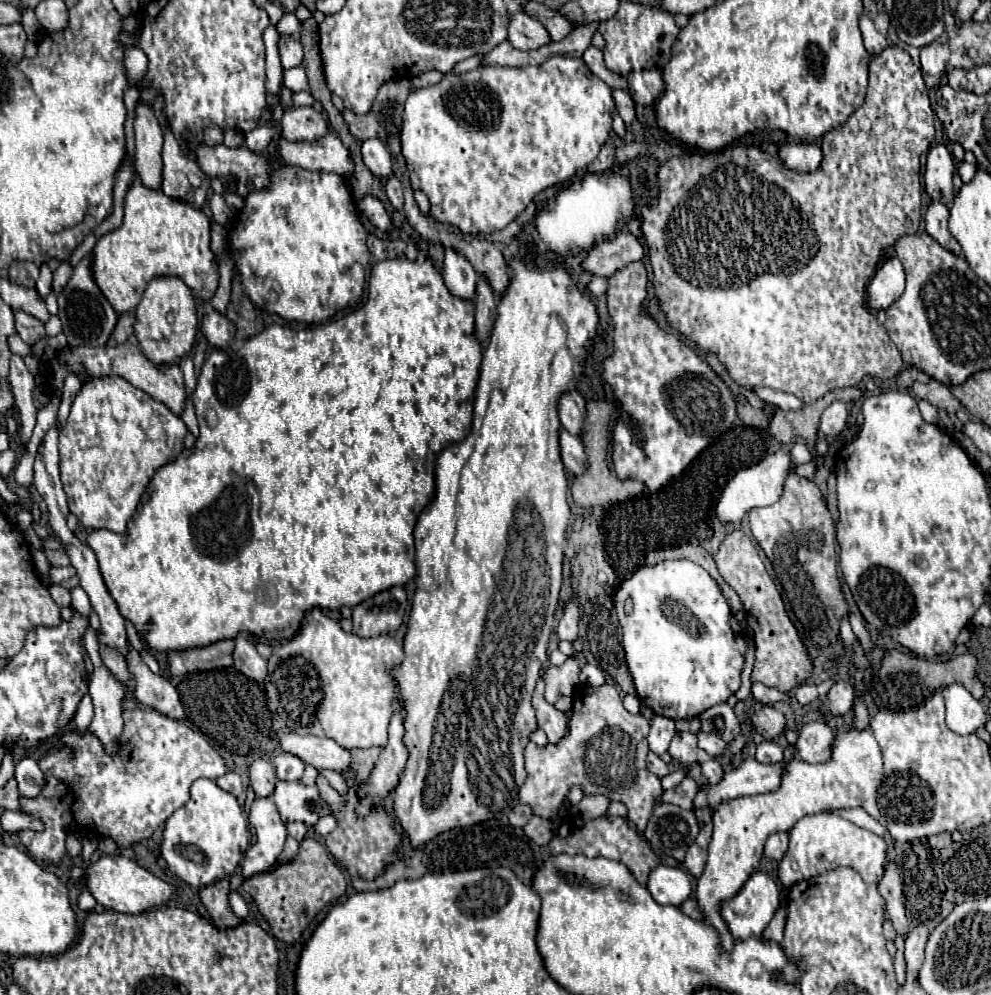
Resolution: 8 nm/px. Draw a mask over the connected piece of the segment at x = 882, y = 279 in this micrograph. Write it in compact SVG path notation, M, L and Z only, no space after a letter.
M897 257L885 261L867 285L867 307L887 311L905 289L905 271Z

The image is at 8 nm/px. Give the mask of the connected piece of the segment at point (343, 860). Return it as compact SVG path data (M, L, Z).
M320 775L317 778L317 787L321 791L323 801L327 801L331 805L333 815L337 817L337 829L325 837L325 845L333 853L333 857L341 865L347 867L347 871L351 875L359 875L361 879L375 879L377 875L381 875L385 871L387 863L391 861L391 857L395 853L395 845L399 843L399 835L393 827L393 817L389 813L379 811L377 807L373 807L373 811L365 819L359 819L355 813L357 795L355 795L353 777L349 777L347 783L349 783L349 791L347 791L347 799L343 799L337 791L333 791L329 787L329 782L325 777Z

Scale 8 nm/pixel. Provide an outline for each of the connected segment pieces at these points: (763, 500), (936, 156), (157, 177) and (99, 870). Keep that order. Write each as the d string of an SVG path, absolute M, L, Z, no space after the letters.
M777 451L773 455L767 455L763 461L759 461L757 465L749 467L749 469L741 469L729 483L727 487L723 489L719 501L717 501L717 507L715 507L715 515L723 521L731 521L731 523L737 523L745 517L745 513L749 513L753 507L767 507L767 505L773 505L779 497L781 497L781 491L783 491L783 485L785 485L785 479L787 475L791 473L793 469L793 461L791 461L791 455L789 451Z
M935 145L929 149L925 163L925 191L931 199L945 205L953 203L953 171L955 163L945 145Z
M147 105L135 109L135 167L141 183L149 189L161 189L161 149L163 131L155 113Z
M111 855L111 857L99 857L97 861L89 865L73 865L69 871L69 883L73 885L85 885L95 901L107 909L119 911L119 913L143 913L147 909L153 909L173 897L173 887L159 877L151 875L143 867L139 867L135 861L123 857L123 855Z

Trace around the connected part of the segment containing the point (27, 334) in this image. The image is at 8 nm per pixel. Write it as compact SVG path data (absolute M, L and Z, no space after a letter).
M15 309L15 331L27 345L35 345L39 339L45 337L43 323L21 309Z

